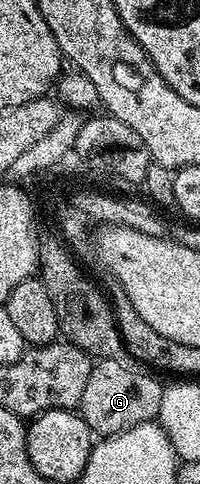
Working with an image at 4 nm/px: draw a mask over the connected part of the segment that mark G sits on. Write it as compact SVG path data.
M112 358L98 359L90 371L79 405L79 414L87 422L89 431L104 438L156 421L163 387L162 381L159 382L156 378L158 379L143 364L126 367Z

